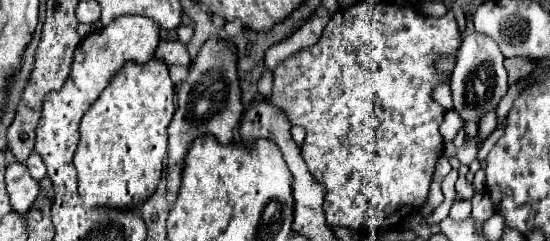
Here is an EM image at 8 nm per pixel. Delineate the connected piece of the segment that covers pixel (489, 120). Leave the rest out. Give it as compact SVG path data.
M489 112L489 114L485 114L481 120L479 120L479 132L477 132L477 138L479 140L485 140L493 130L495 130L495 120L497 120L497 116L495 116L495 112Z

